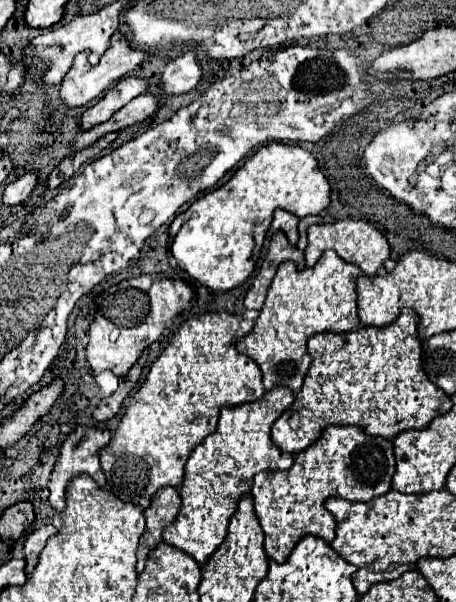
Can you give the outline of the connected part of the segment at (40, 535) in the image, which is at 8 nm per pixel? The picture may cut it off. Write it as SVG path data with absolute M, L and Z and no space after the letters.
M42 525L42 527L38 527L38 529L34 529L34 531L28 533L28 537L26 537L26 541L24 541L24 559L26 559L26 573L28 573L28 575L30 575L32 569L36 567L40 551L44 549L46 541L48 541L54 533L58 533L58 529L56 529L54 525Z

